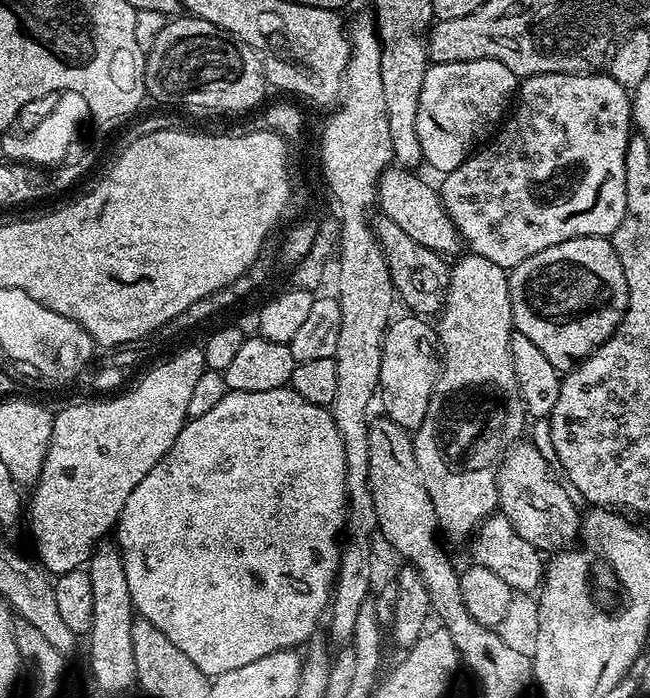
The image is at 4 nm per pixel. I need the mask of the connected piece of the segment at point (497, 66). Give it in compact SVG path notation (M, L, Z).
M502 62L429 63L422 78L417 110L417 134L422 146L423 163L429 164L439 174L450 173L462 166L474 146L485 139L484 131L492 127L495 129L505 119L517 91L517 76L506 70Z

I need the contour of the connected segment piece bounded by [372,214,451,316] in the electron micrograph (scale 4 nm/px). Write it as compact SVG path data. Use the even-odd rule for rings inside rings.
M377 215L373 219L373 232L380 248L387 260L387 266L391 271L393 291L397 297L409 307L409 311L420 316L431 316L439 313L443 307L443 296L447 292L449 274L451 272L448 262L441 253L434 252L428 247L414 242L404 230L399 229L390 218Z

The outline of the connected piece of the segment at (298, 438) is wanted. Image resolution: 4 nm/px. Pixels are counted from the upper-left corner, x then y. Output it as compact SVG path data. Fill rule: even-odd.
M288 386L275 388L274 390L254 390L253 392L228 390L225 391L222 402L218 402L218 406L214 406L214 410L209 410L207 414L202 414L201 416L191 417L185 423L184 428L174 442L174 446L170 446L170 450L156 463L154 470L150 470L146 474L146 478L142 478L142 482L138 482L138 486L134 486L134 494L130 494L130 498L126 498L126 502L122 506L122 514L116 522L114 543L120 549L122 566L126 570L126 582L130 585L132 607L136 609L143 619L150 621L154 626L158 626L158 630L162 630L162 634L166 634L166 638L170 638L174 642L174 646L178 646L178 650L182 650L182 654L186 654L186 658L190 658L190 662L194 662L194 666L198 666L198 670L202 670L202 674L206 674L209 678L215 678L226 674L230 670L238 670L238 666L247 666L249 662L258 662L258 658L266 658L266 654L299 649L301 646L307 645L308 641L312 639L317 631L316 623L319 622L320 615L322 615L322 620L332 599L332 590L336 582L336 571L340 569L340 544L338 541L345 531L347 515L346 456L342 446L342 434L338 434L338 426L334 422L331 411L328 408L318 406L314 402L306 402L306 398L302 398Z

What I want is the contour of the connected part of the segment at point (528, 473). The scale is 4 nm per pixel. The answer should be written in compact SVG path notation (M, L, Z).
M517 442L504 453L500 472L496 476L500 499L498 508L510 522L510 526L514 526L514 530L518 530L522 538L526 538L526 542L552 554L557 550L567 549L577 539L582 516L579 511L576 513L577 501L573 493L558 479L549 457L544 457L534 445L524 443Z

